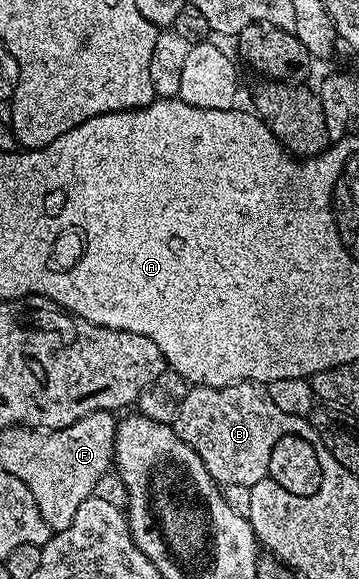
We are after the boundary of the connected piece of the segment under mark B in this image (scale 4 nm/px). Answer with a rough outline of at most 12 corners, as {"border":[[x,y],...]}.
{"border":[[260,382],[190,385],[175,429],[222,487],[268,479],[283,436],[320,443]]}

